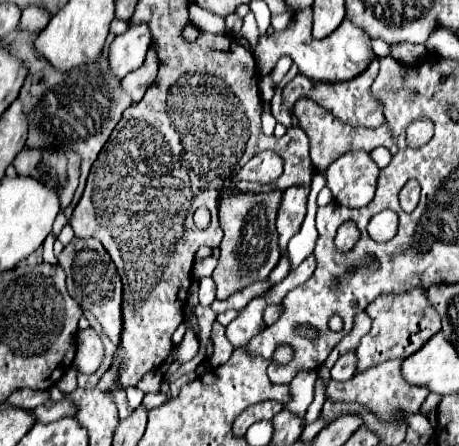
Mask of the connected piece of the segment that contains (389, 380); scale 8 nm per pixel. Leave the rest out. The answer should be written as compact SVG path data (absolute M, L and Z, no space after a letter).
M392 359L380 365L374 365L362 373L358 373L354 379L346 381L346 383L338 383L338 381L330 381L328 383L328 399L334 401L356 401L362 405L368 405L372 411L376 411L376 415L384 421L390 421L392 415L400 417L398 409L406 409L412 413L418 413L426 395L430 393L426 387L414 387L410 383L404 381L402 373L400 373L400 365L402 359Z

